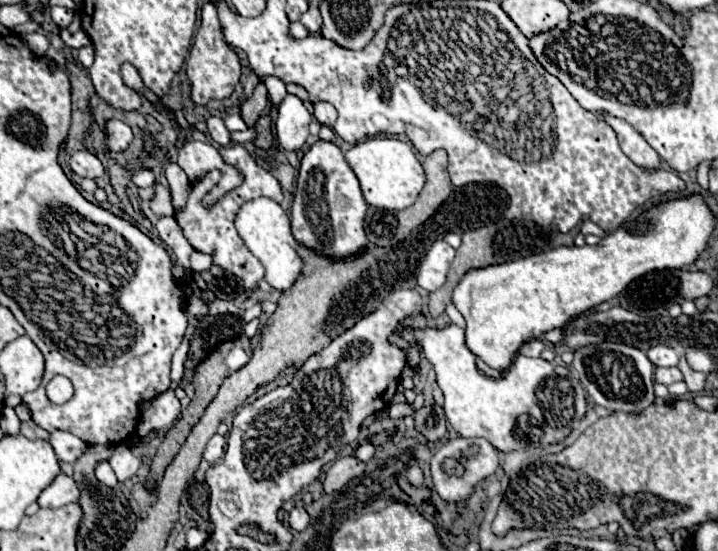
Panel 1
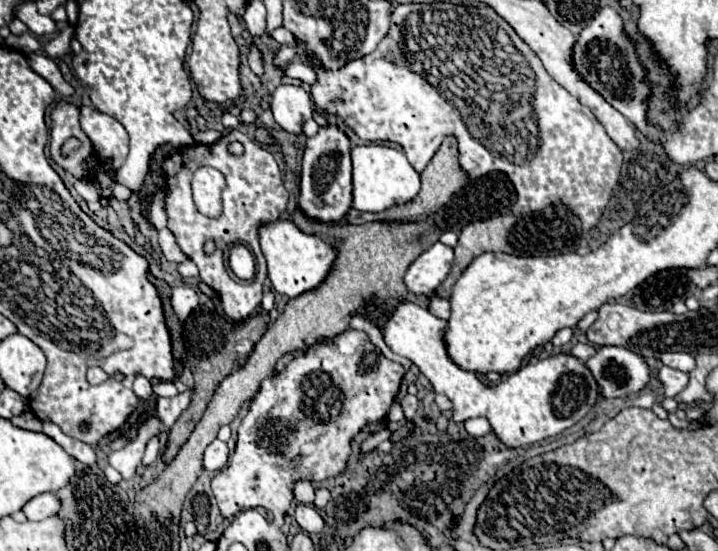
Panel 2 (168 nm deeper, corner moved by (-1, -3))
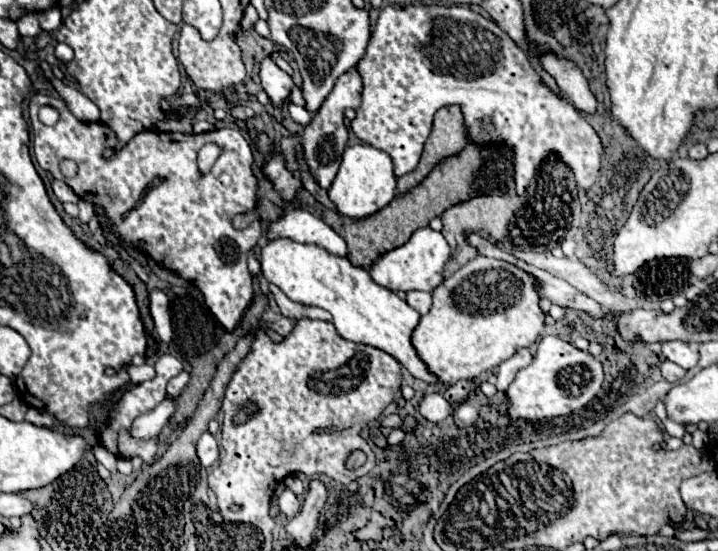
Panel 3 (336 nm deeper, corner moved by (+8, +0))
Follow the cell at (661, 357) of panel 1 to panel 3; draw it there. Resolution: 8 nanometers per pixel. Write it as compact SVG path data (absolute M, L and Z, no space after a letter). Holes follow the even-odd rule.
M670 341L670 343L662 343L662 355L680 365L682 369L690 369L698 363L698 353L694 347L690 347L688 343L682 343L682 341Z

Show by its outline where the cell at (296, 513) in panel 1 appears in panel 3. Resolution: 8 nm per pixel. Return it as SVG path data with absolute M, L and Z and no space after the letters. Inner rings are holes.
M284 489L284 491L282 491L282 495L280 495L280 499L278 499L278 505L280 505L280 511L282 511L288 519L292 519L294 515L298 515L298 511L300 511L300 501L298 501L298 497L296 497L290 489Z

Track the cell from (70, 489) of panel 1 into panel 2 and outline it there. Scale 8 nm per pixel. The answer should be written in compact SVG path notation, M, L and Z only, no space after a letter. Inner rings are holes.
M49 492L39 494L31 498L21 510L27 516L27 520L43 520L59 512L59 498L55 498L55 494L49 494Z

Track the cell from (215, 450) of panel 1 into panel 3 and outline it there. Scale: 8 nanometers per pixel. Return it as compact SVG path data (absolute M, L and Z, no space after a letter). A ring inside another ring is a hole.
M204 433L198 439L196 451L198 451L202 467L212 467L216 463L216 459L218 459L218 443L216 443L216 439L210 433Z

